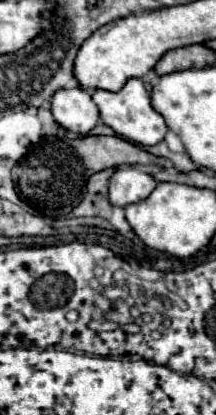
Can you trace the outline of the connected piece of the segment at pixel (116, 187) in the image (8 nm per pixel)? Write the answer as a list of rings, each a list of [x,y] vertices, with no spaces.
[[[124,166],[116,170],[110,178],[110,202],[114,206],[128,206],[140,202],[150,196],[156,184],[158,182],[150,174],[140,172],[134,166]]]

